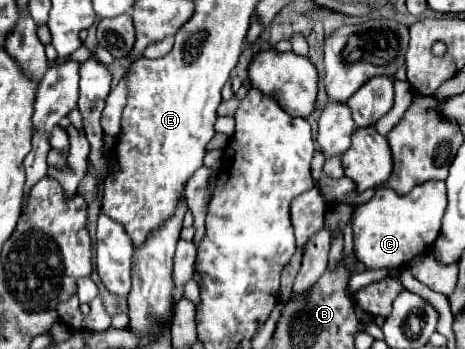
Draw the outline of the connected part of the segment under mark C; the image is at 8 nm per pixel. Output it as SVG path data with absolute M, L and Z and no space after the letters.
M428 181L414 187L408 195L400 197L390 187L378 187L374 197L354 207L352 233L354 253L368 269L394 269L410 263L416 255L428 253L440 233L442 215L446 209L444 181Z

